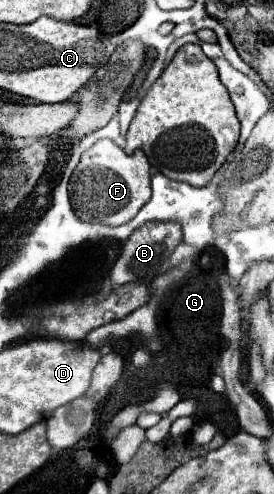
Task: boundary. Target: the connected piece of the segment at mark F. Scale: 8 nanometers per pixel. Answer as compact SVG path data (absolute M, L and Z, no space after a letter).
M98 140L82 154L72 172L68 192L70 204L80 220L106 226L126 224L150 200L150 164L140 150L126 154L112 140Z

